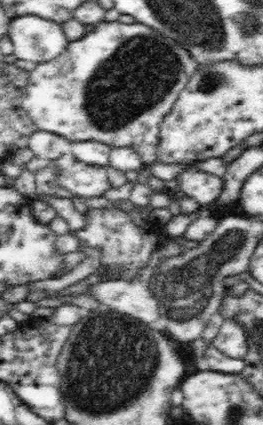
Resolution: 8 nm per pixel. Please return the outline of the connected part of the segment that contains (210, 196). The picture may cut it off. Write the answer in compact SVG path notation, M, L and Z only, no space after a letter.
M194 164L185 167L177 176L178 190L193 197L202 206L209 205L220 195L223 179L197 169Z

